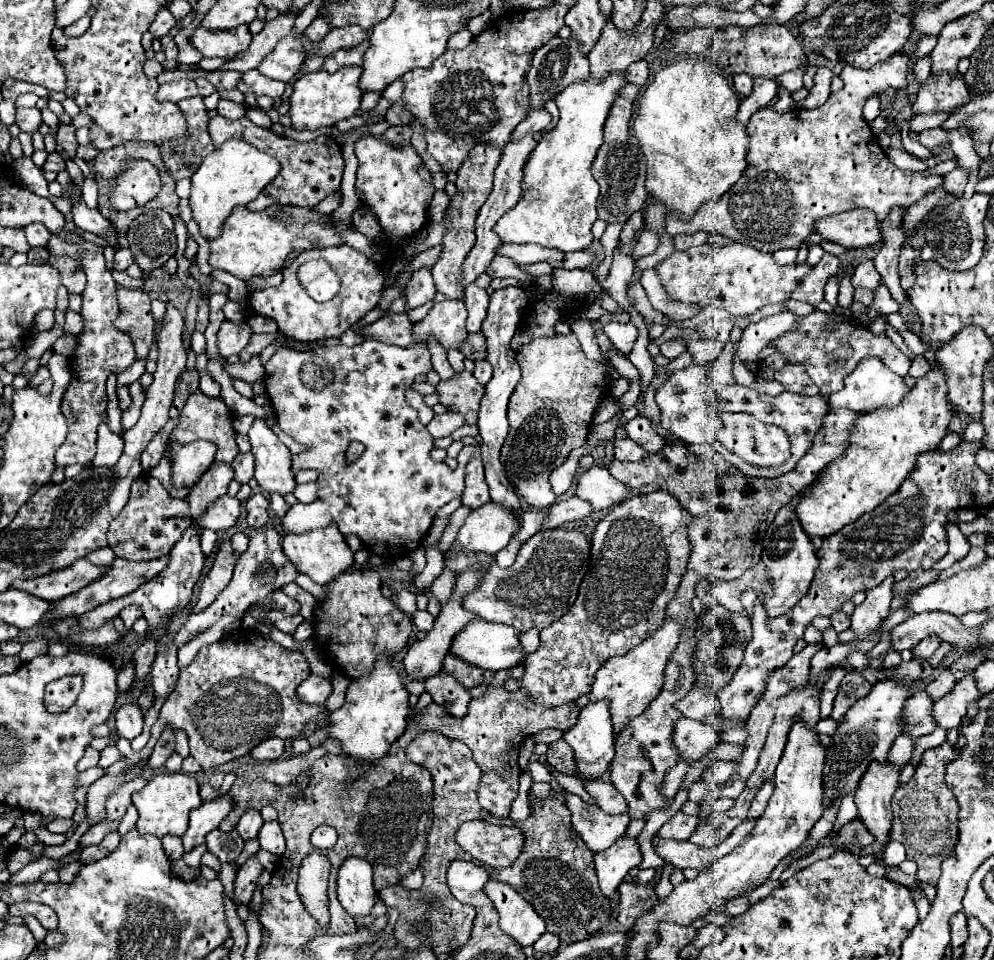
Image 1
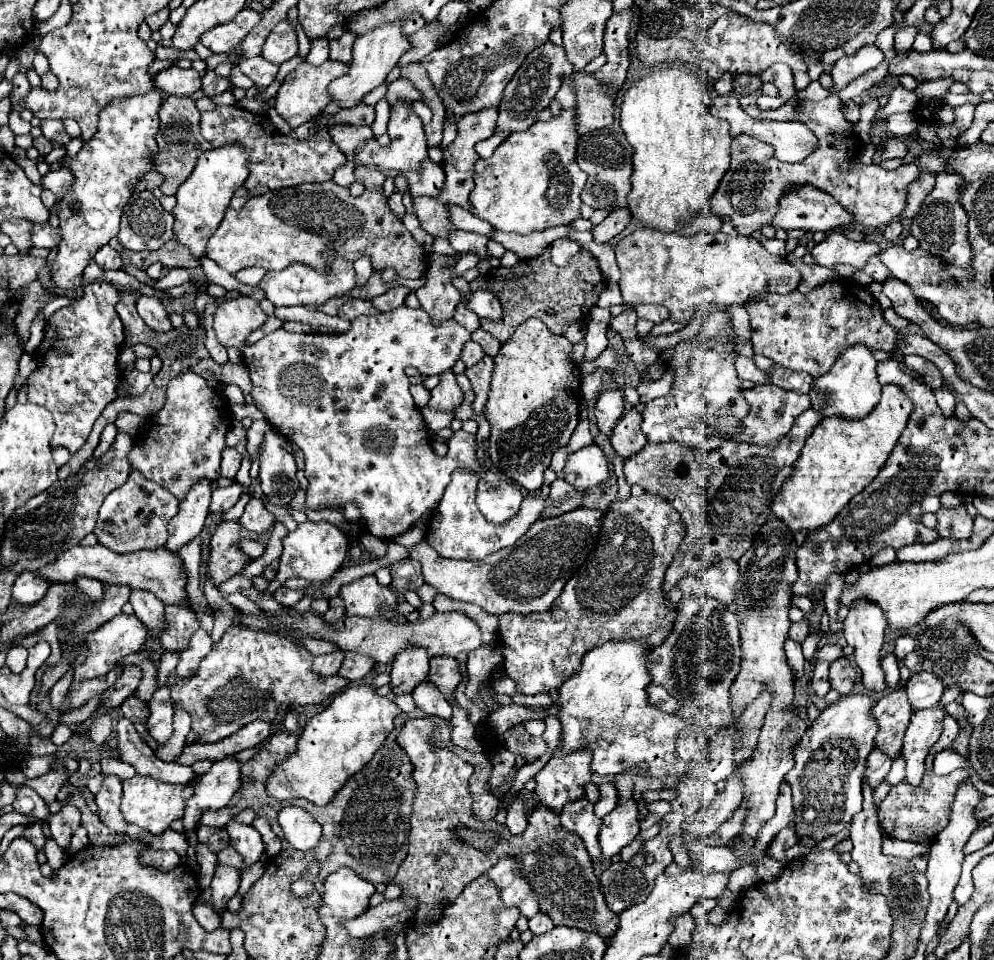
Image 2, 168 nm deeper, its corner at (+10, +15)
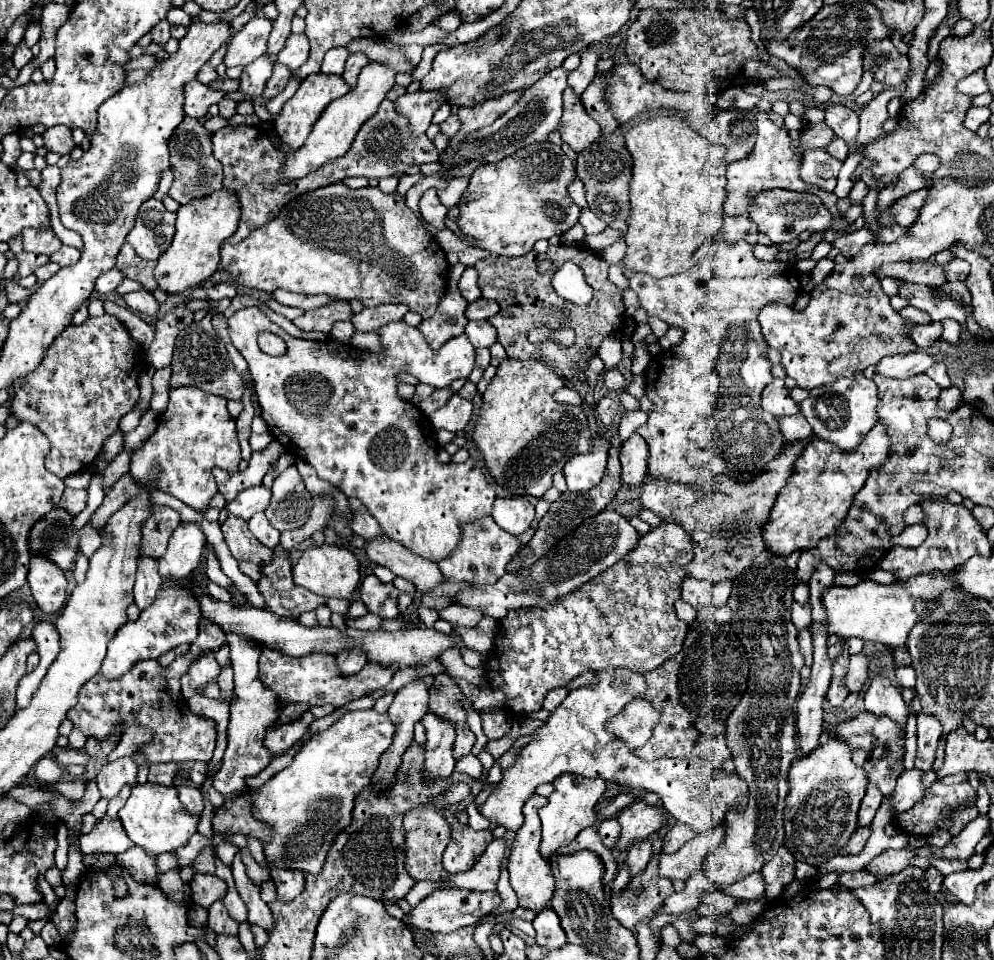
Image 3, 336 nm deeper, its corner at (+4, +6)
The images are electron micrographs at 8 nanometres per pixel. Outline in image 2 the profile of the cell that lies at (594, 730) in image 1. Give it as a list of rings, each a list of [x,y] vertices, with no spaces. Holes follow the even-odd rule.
[[[559,741],[549,763],[535,775],[535,793],[541,805],[561,811],[565,803],[585,797],[583,785],[591,781],[591,757],[593,753],[589,753],[589,749],[565,753],[565,743]]]

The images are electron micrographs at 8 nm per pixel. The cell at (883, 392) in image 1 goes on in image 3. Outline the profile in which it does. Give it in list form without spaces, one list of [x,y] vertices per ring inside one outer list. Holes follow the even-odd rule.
[[[855,374],[855,378],[839,378],[827,386],[811,390],[809,396],[801,402],[801,414],[807,418],[817,438],[839,446],[843,452],[851,452],[877,424],[877,404],[879,396],[875,382],[863,374]]]

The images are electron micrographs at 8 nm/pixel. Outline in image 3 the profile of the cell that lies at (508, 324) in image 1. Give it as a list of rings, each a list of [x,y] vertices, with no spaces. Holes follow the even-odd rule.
[[[479,298],[475,302],[471,302],[467,306],[467,318],[469,320],[489,320],[491,316],[495,316],[499,312],[499,304],[495,300],[487,300],[487,298]]]

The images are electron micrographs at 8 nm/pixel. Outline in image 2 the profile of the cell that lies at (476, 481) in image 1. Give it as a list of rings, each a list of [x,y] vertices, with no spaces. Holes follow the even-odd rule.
[[[457,469],[457,473],[453,473],[453,479],[445,489],[445,495],[437,507],[437,515],[435,519],[431,519],[427,535],[425,535],[425,541],[441,557],[481,561],[489,553],[513,545],[521,537],[521,533],[525,533],[533,525],[533,521],[541,517],[541,509],[545,509],[545,501],[549,501],[549,497],[527,495],[521,505],[521,511],[513,519],[505,521],[505,525],[493,525],[493,523],[487,523],[485,517],[481,517],[481,511],[475,505],[477,481],[479,479],[471,469]]]

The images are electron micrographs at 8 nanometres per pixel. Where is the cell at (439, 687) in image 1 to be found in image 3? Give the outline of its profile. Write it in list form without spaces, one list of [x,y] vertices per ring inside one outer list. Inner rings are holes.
[[[425,714],[421,724],[425,726],[427,732],[423,778],[425,780],[449,778],[455,768],[455,760],[453,760],[455,730],[451,722],[437,718],[435,714]]]

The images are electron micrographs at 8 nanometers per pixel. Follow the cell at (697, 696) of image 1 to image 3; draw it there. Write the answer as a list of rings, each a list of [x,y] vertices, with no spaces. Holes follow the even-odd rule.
[[[631,700],[611,722],[607,722],[607,732],[629,748],[639,748],[651,738],[651,728],[657,722],[659,712],[647,700]]]

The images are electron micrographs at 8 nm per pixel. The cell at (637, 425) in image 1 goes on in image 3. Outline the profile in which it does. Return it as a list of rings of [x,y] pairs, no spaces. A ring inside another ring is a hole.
[[[633,434],[629,440],[623,442],[619,460],[623,466],[621,480],[625,486],[639,486],[647,474],[647,444],[639,434]]]

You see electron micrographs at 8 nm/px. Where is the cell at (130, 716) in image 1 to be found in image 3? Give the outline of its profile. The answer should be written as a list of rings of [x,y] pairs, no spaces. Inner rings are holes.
[[[181,786],[179,788],[179,800],[183,802],[185,810],[195,814],[195,816],[201,816],[203,808],[205,808],[205,802],[203,802],[203,796],[201,796],[201,790],[199,788],[191,788],[191,786]]]

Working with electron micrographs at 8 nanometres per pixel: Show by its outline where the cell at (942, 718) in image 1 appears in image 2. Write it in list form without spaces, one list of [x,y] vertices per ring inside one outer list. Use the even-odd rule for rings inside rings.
[[[941,703],[933,705],[933,709],[917,709],[917,713],[911,715],[911,723],[903,739],[903,753],[907,761],[905,781],[909,781],[911,785],[921,783],[925,771],[925,757],[943,733],[945,715],[947,711]]]

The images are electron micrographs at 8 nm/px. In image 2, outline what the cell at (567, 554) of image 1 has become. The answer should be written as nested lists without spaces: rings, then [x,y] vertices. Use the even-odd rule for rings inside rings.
[[[579,507],[561,517],[539,519],[515,545],[491,553],[481,561],[443,559],[425,541],[411,547],[411,557],[421,561],[425,583],[451,599],[475,603],[493,615],[503,615],[507,611],[521,615],[541,613],[551,609],[563,585],[593,549],[601,527],[601,515],[603,511]]]

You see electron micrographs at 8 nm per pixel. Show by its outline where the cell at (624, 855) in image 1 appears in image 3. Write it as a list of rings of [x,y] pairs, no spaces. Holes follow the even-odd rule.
[[[637,800],[621,810],[617,820],[621,824],[621,838],[617,844],[619,850],[627,850],[635,840],[645,840],[667,822],[665,812],[659,806],[649,806],[643,800]]]

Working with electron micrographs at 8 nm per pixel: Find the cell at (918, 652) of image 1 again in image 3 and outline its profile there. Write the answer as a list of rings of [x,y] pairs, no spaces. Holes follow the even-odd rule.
[[[905,666],[905,668],[897,668],[895,670],[895,682],[897,686],[901,688],[915,688],[915,670],[911,666]]]

